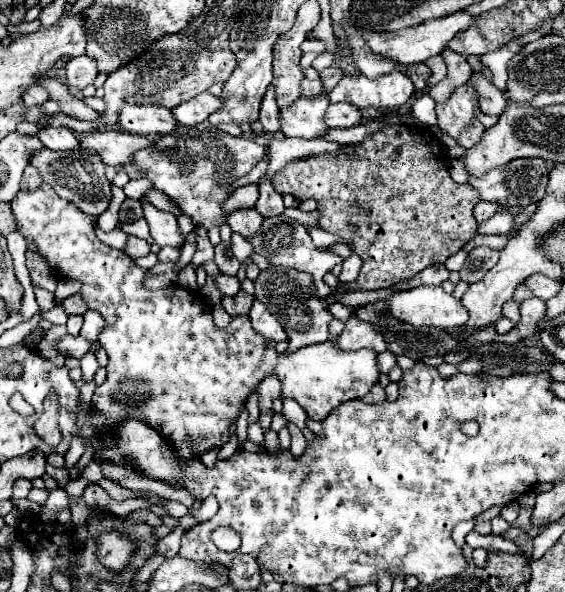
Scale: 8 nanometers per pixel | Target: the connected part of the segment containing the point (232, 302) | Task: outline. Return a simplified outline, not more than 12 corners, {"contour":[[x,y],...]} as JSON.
{"contour":[[243,290],[223,298],[221,306],[231,318],[247,314],[253,296]]}

